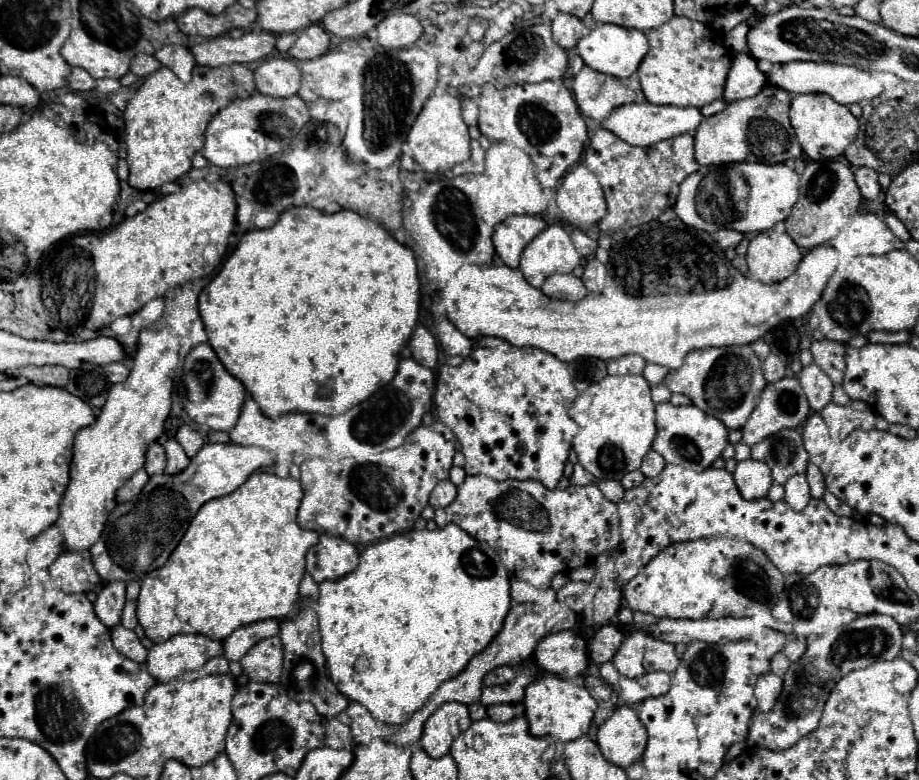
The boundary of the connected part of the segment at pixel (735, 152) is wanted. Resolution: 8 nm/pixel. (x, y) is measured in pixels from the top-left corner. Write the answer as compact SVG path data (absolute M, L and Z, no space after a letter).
M764 85L758 95L750 99L732 101L724 111L706 117L694 129L696 161L700 165L728 163L728 161L762 161L780 163L800 155L800 143L788 121L790 95L784 89Z

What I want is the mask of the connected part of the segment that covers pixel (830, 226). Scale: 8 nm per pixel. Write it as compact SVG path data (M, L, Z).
M836 159L832 161L810 161L800 177L800 197L798 203L792 207L790 217L786 223L786 233L792 237L792 241L802 249L810 249L820 243L828 243L844 225L848 219L856 213L860 205L860 191L854 183L854 167L844 165Z

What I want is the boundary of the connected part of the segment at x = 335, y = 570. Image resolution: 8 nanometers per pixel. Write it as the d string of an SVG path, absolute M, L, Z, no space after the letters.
M322 535L320 543L306 553L306 571L316 583L340 579L352 573L356 565L358 555L354 545L334 535Z

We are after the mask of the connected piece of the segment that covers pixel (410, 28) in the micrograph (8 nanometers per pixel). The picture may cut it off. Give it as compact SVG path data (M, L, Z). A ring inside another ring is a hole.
M394 13L380 21L380 25L376 27L376 41L390 49L410 47L422 37L422 33L424 27L418 17L408 13Z

